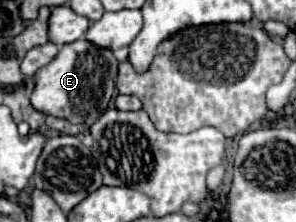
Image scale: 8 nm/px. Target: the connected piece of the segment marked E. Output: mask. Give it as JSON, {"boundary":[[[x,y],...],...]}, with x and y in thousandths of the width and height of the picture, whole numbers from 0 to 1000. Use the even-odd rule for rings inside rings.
{"boundary":[[[291,171],[216,198],[196,252],[115,333],[115,414],[101,432],[101,468],[149,514],[223,532],[243,559],[311,568],[365,486],[385,432],[392,315],[399,270],[378,252],[372,225],[318,207]]]}

